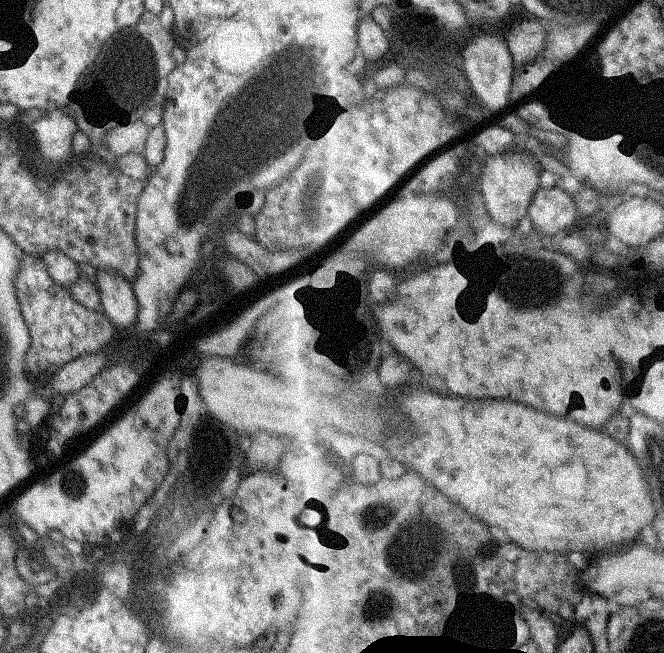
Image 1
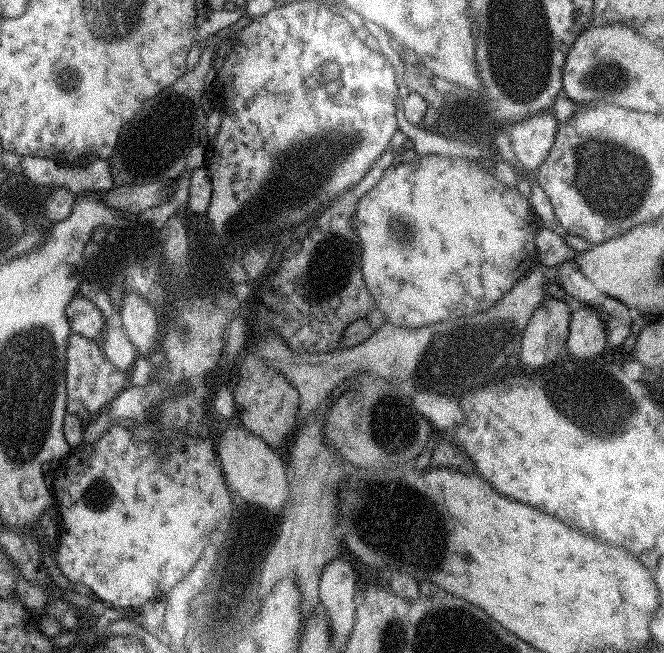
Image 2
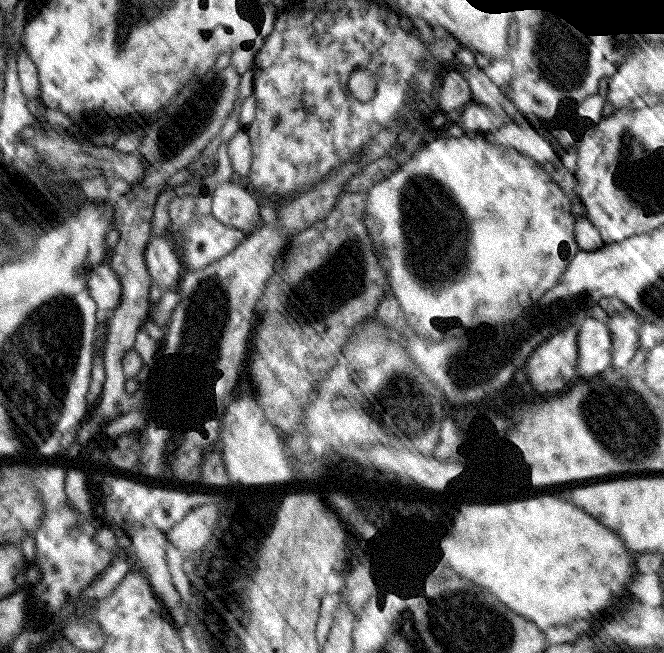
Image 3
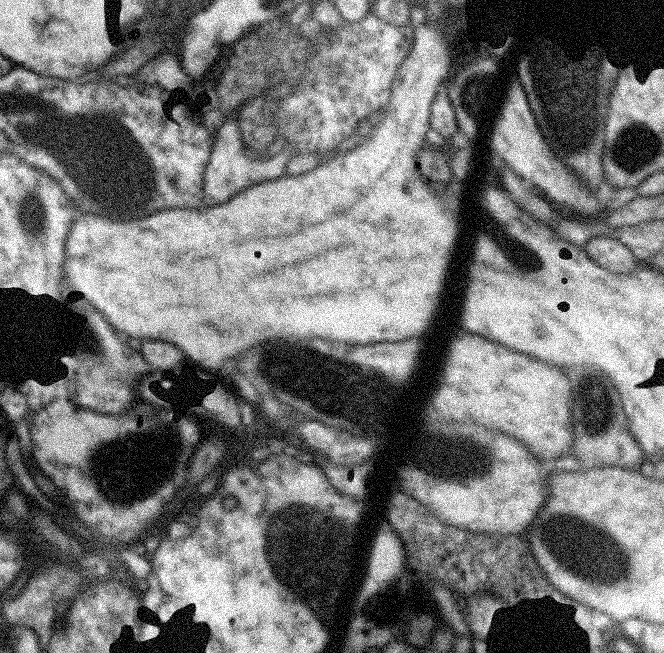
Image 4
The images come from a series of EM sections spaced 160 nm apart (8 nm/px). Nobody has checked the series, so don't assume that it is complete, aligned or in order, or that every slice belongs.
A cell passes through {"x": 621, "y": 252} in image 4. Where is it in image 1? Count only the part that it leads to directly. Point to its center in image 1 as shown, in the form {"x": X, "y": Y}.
{"x": 552, "y": 212}

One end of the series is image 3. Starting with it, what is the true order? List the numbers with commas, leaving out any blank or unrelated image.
3, 2, 1, 4

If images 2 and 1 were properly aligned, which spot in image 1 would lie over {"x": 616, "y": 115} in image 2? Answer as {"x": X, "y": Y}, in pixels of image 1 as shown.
{"x": 576, "y": 28}

